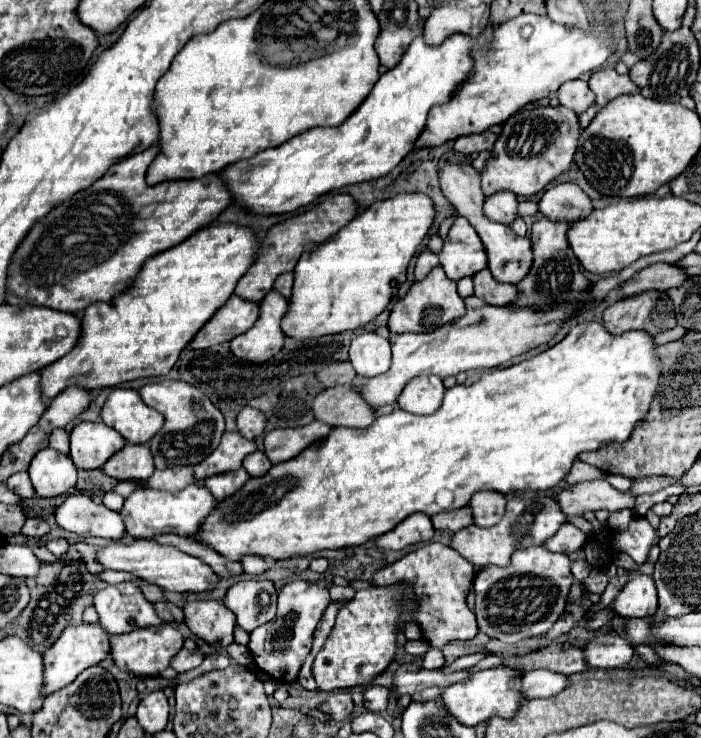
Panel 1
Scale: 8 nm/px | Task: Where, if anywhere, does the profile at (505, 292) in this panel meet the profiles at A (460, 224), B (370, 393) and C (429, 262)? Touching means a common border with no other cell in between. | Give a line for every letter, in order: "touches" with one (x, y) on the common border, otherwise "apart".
A: touches (479, 271)
B: touches (489, 303)
C: apart

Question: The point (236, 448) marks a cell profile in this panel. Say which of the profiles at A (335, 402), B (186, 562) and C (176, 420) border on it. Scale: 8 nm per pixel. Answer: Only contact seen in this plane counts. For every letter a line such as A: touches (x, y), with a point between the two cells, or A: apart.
A: apart
B: apart
C: touches (212, 452)

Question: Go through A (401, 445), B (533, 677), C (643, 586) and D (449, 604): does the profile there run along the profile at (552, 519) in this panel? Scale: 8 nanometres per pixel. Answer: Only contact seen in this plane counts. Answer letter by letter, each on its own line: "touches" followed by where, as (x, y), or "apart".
A: touches (520, 493)
B: apart
C: apart
D: touches (463, 557)

